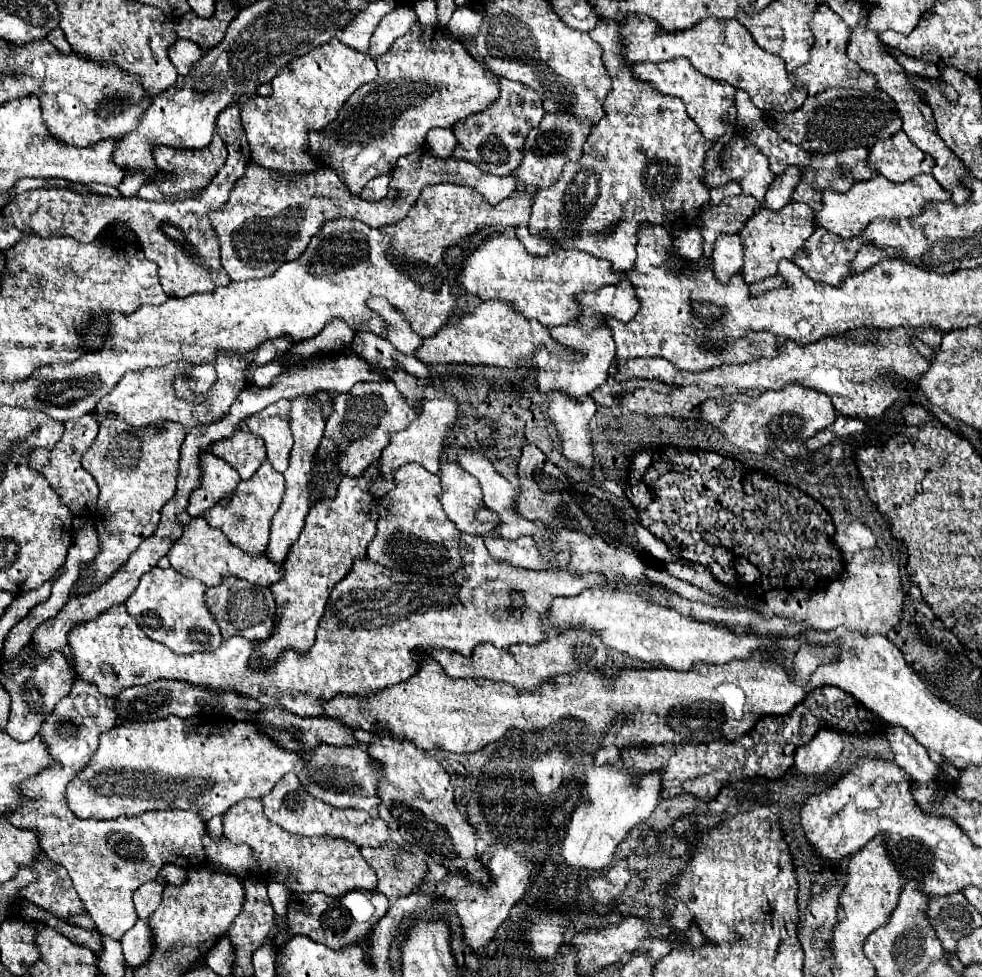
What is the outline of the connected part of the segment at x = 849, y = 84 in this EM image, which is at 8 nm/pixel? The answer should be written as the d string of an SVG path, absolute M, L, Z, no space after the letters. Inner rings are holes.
M818 4L818 10L810 22L810 30L814 32L814 46L810 52L810 62L796 68L796 72L790 74L790 80L794 86L808 88L808 94L814 96L816 92L824 92L830 88L856 88L856 90L876 90L878 80L872 72L862 70L856 62L852 62L846 54L848 50L848 38L850 32L842 18L836 18L836 12L830 10L828 4Z

